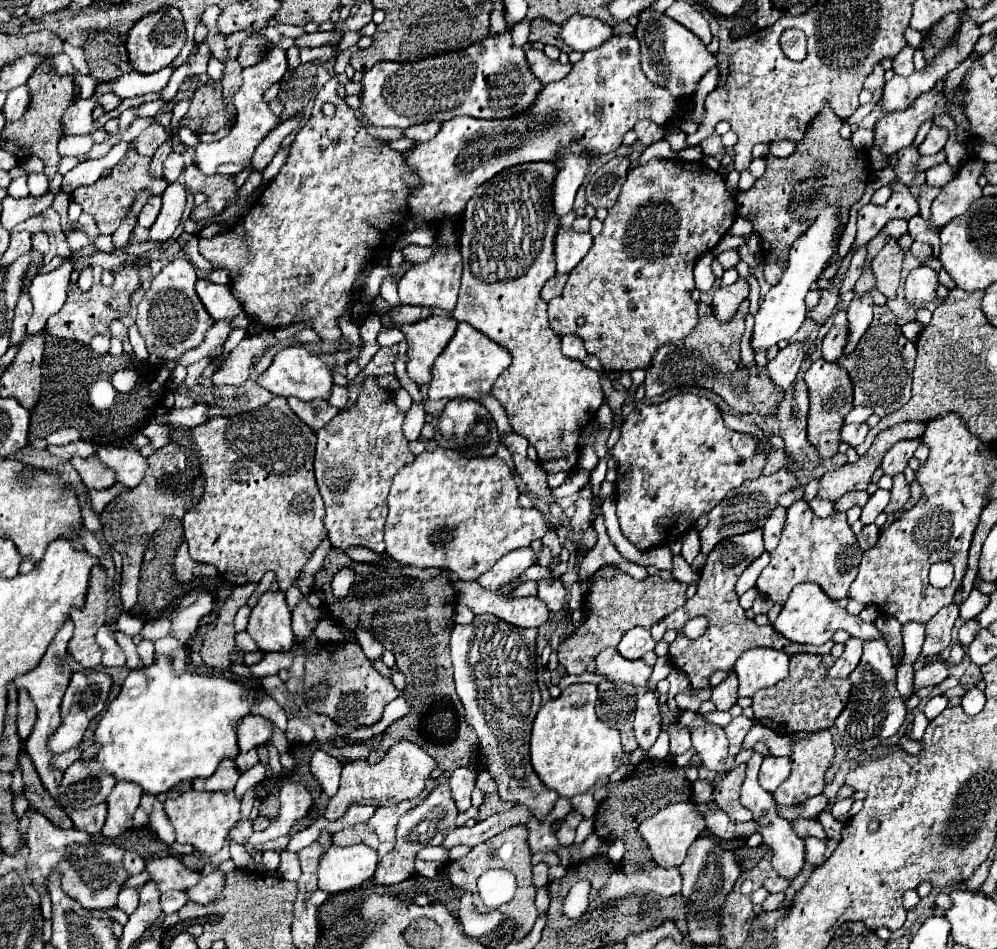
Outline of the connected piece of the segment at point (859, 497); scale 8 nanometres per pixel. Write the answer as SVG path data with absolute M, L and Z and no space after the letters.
M851 491L851 493L847 493L847 495L843 495L837 503L835 503L835 509L837 511L847 511L847 509L851 509L851 507L863 507L865 503L867 503L867 493L865 491Z

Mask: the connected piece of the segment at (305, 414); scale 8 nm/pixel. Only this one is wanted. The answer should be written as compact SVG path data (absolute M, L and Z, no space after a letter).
M289 397L287 403L289 403L289 407L293 409L293 413L295 413L307 427L311 427L313 431L325 427L325 425L339 413L335 407L327 405L327 401L309 401L309 403L305 403L305 401L297 399L297 397Z

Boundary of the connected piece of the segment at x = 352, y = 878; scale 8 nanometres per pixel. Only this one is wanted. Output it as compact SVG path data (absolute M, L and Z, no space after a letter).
M331 845L319 861L319 889L325 893L355 889L373 877L377 863L377 851L367 845Z

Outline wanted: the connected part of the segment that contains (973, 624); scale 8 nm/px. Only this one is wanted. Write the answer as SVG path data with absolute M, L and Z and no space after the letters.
M975 619L967 621L965 625L961 625L961 629L959 629L959 645L967 647L967 645L975 639L975 633L977 633L979 629L981 629L981 627L979 627L979 623L977 623Z

